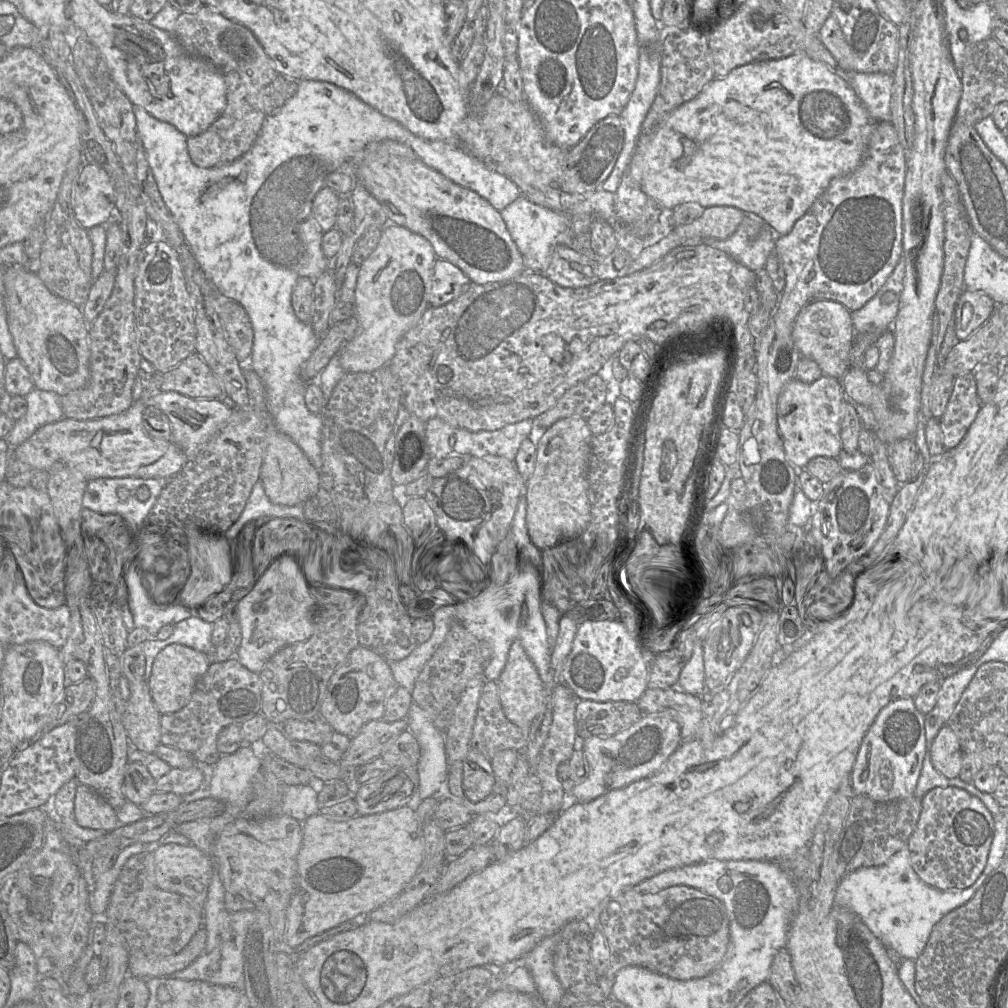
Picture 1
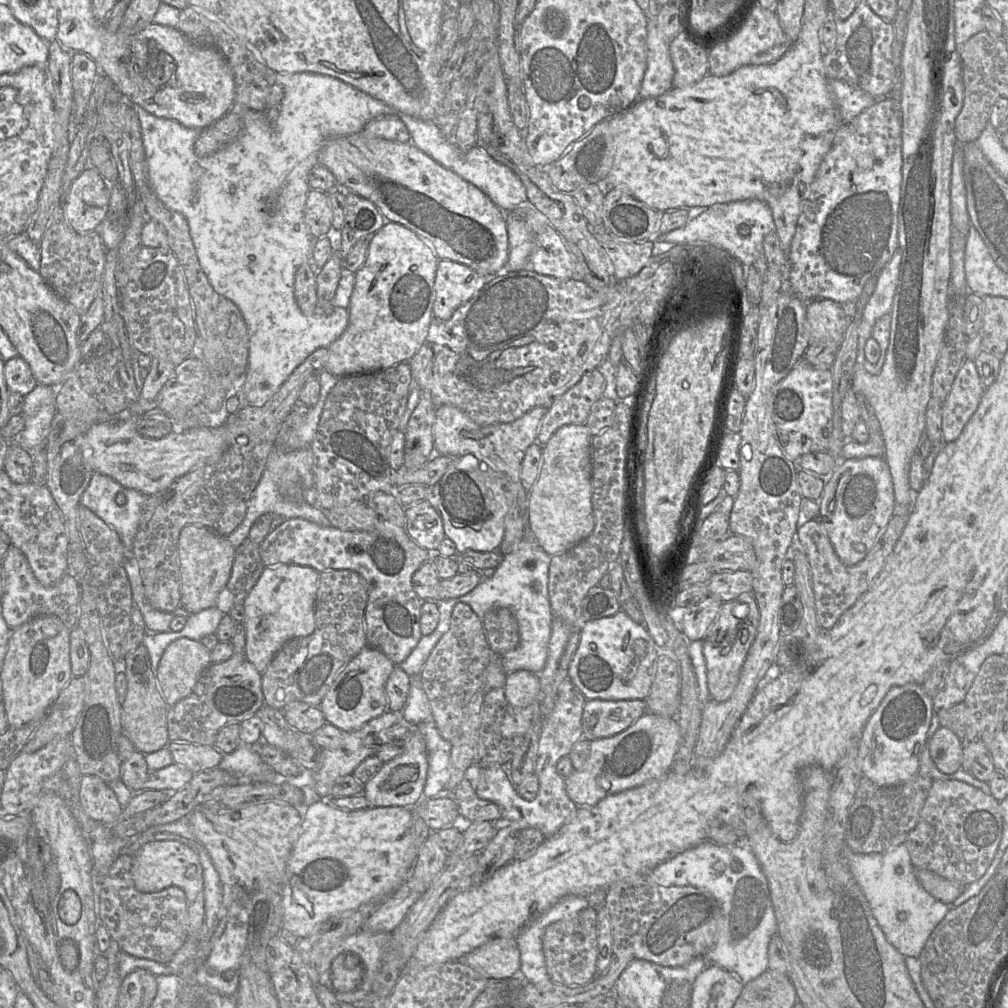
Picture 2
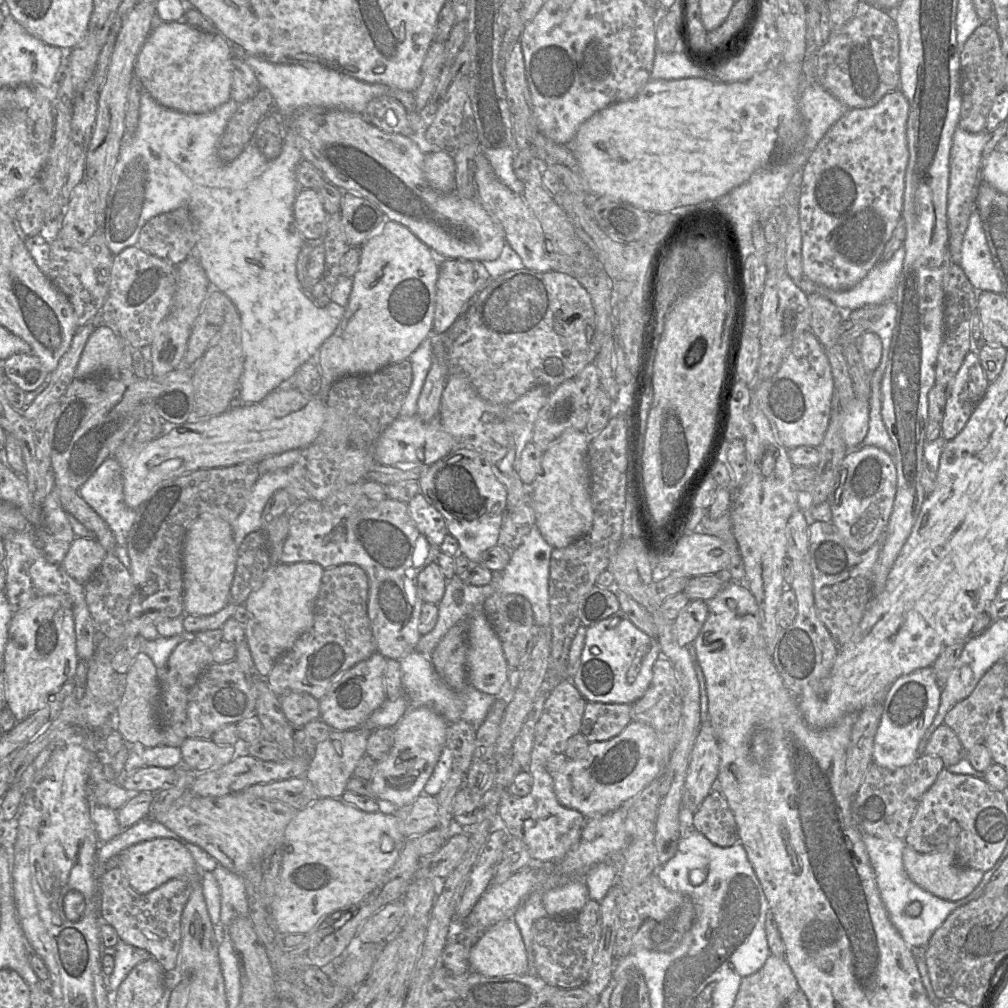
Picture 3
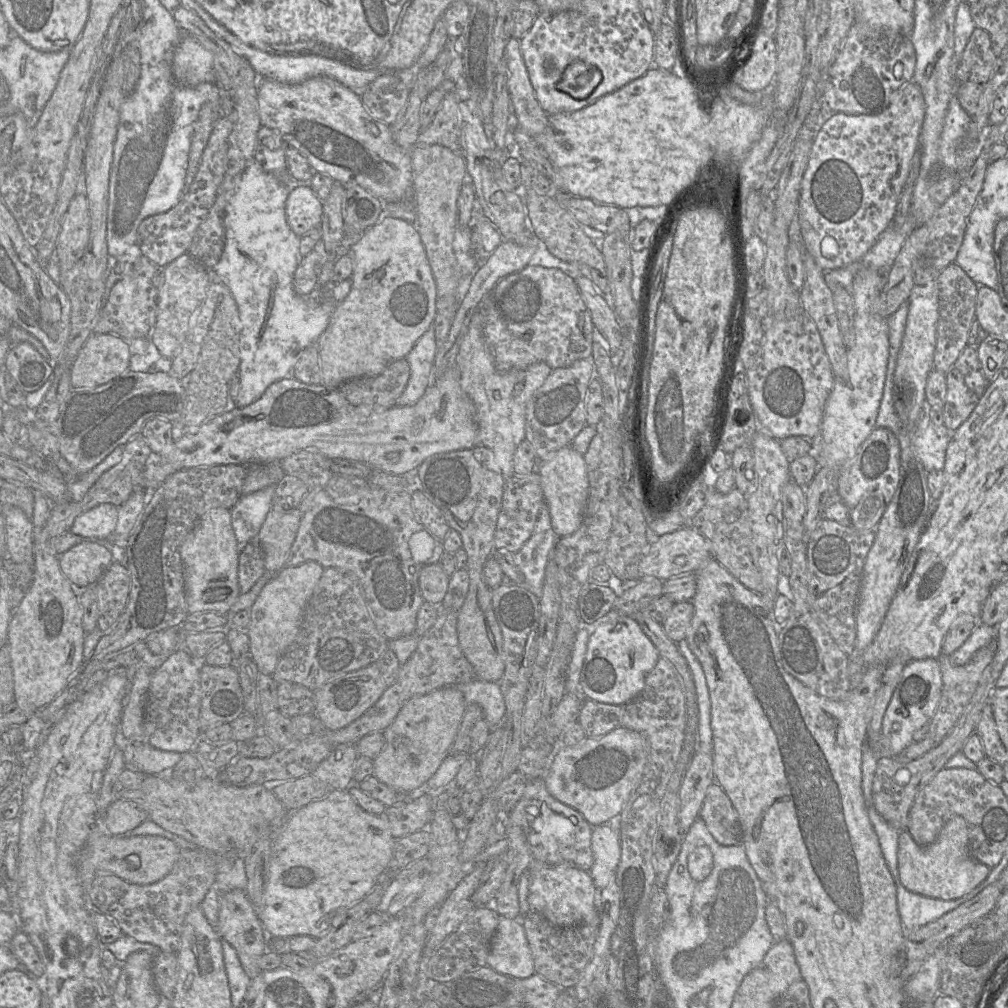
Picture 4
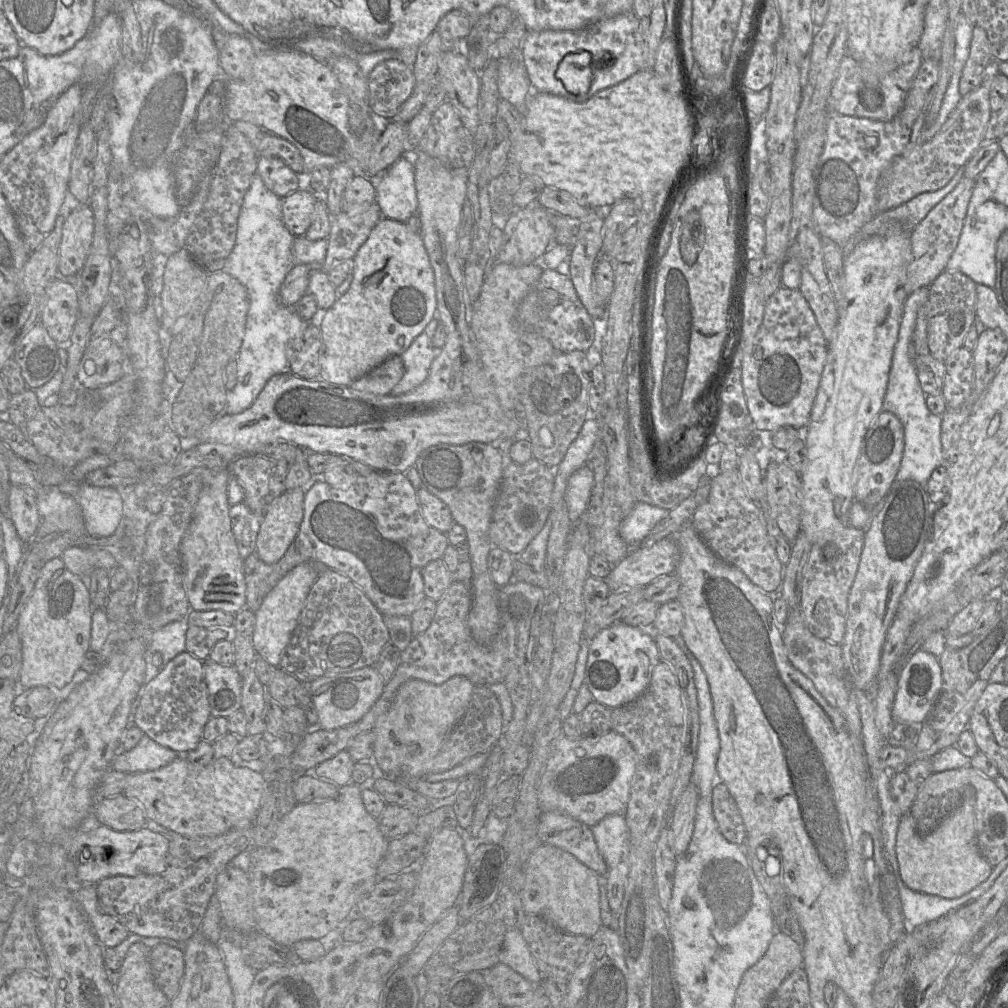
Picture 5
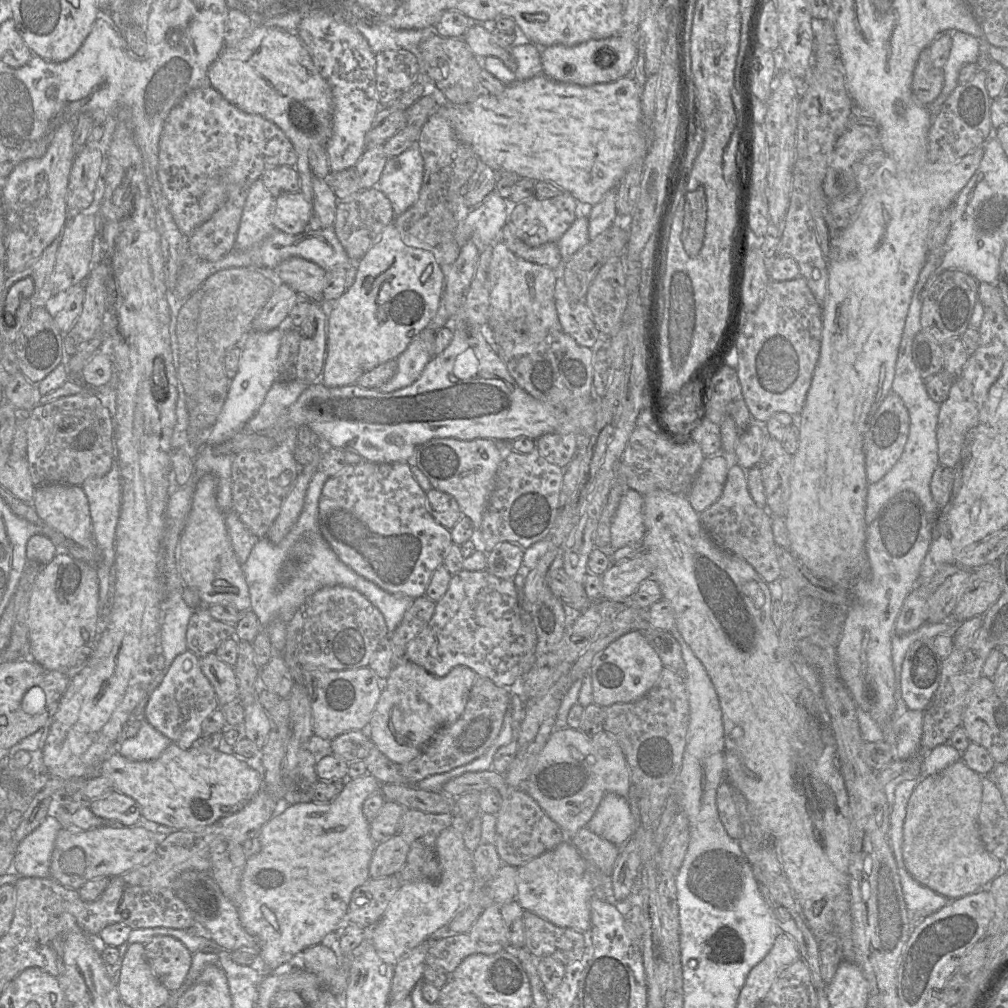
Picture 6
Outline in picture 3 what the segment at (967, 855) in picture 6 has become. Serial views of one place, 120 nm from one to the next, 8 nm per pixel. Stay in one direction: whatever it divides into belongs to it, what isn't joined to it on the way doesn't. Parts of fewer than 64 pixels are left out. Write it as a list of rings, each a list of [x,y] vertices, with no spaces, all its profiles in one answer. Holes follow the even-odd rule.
[[[952,821],[948,828],[948,840],[945,849],[931,854],[921,854],[905,844],[903,850],[903,865],[909,878],[920,888],[929,893],[947,900],[959,901],[973,892],[980,883],[984,872],[958,865],[955,850],[960,833],[956,821]]]

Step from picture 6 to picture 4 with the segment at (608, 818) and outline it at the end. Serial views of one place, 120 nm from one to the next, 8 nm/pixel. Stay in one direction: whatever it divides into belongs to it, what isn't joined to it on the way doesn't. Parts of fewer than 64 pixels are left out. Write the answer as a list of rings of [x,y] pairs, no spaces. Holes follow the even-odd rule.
[[[608,823],[592,828],[591,849],[594,862],[589,873],[598,890],[605,888],[615,876],[621,857],[619,830]]]

